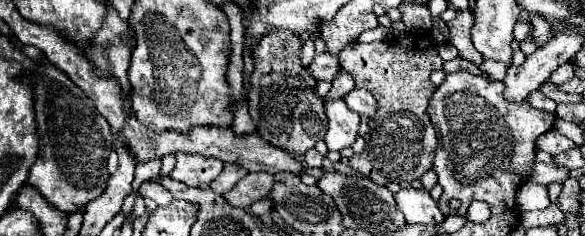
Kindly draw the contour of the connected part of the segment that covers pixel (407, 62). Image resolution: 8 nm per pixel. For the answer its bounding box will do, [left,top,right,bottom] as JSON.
[339,32,443,186]

